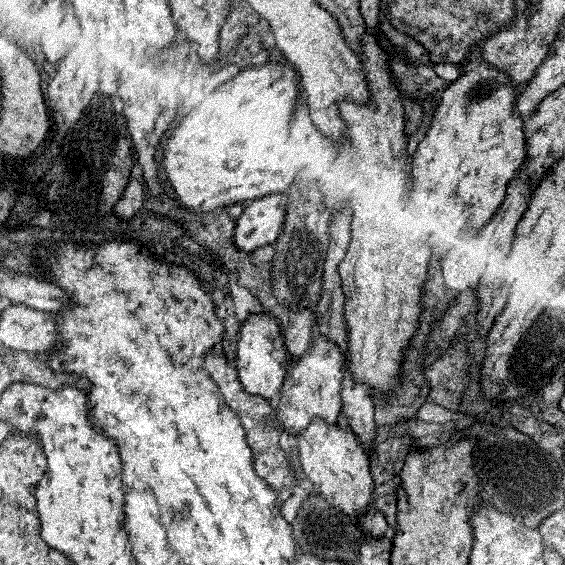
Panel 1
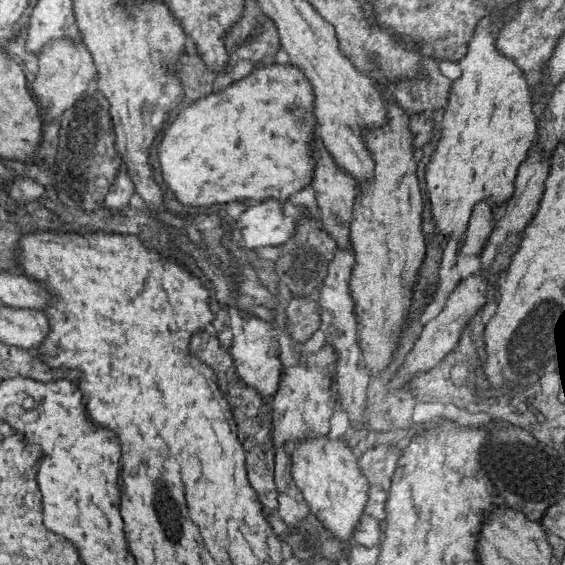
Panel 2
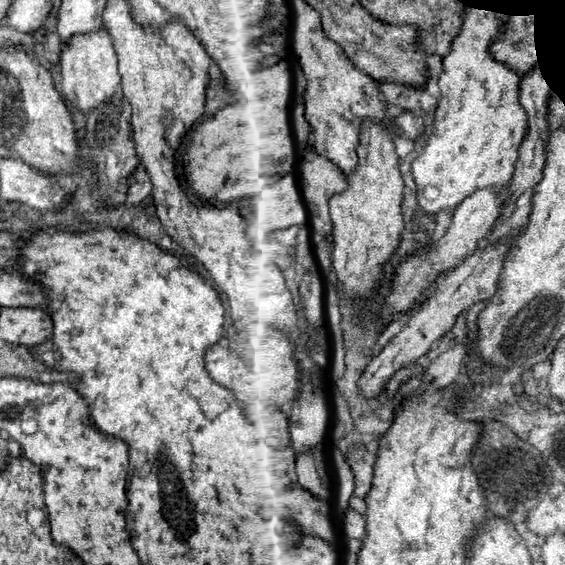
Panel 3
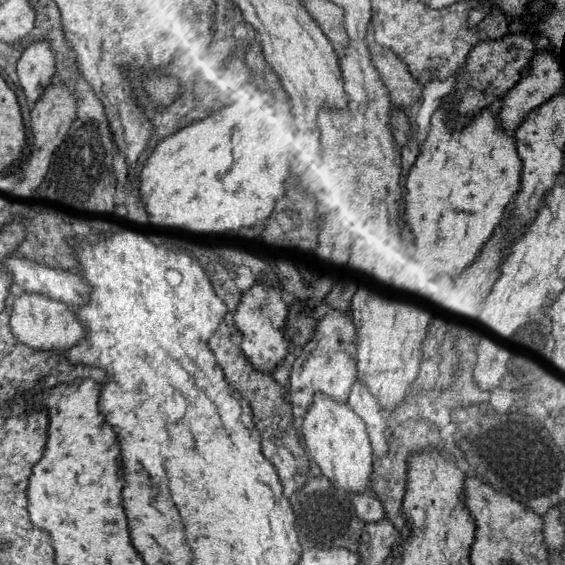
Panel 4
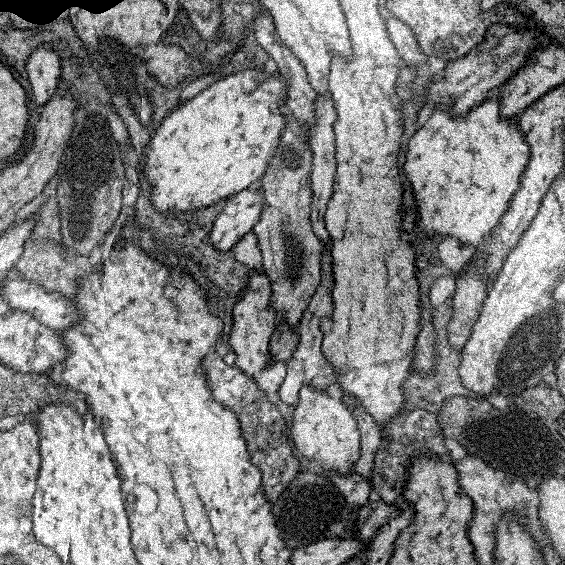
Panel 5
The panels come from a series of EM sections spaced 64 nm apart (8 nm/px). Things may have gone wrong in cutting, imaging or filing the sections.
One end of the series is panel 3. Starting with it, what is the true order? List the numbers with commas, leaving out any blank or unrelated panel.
3, 2, 1, 4, 5

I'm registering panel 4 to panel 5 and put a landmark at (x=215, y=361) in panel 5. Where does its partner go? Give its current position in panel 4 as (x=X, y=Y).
(x=220, y=344)

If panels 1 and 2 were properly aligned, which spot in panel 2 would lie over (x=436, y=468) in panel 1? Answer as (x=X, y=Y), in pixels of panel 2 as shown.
(x=431, y=465)

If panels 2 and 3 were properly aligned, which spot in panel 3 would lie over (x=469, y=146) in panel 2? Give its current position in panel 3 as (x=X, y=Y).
(x=456, y=143)

